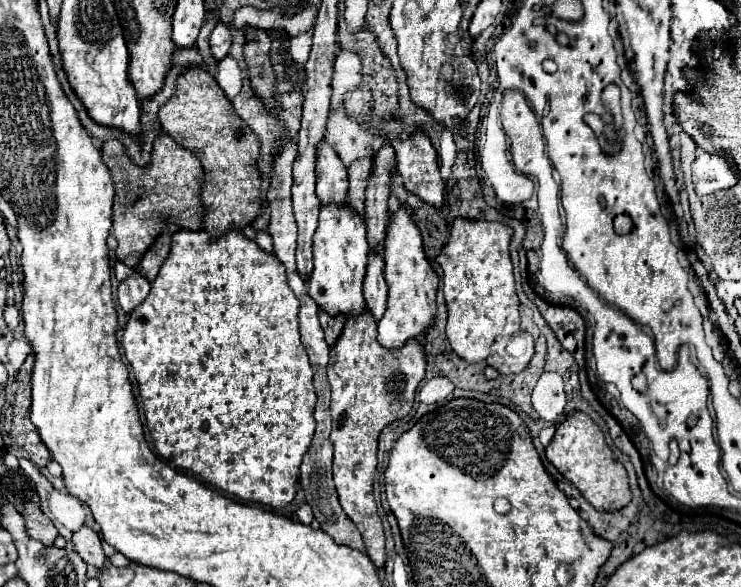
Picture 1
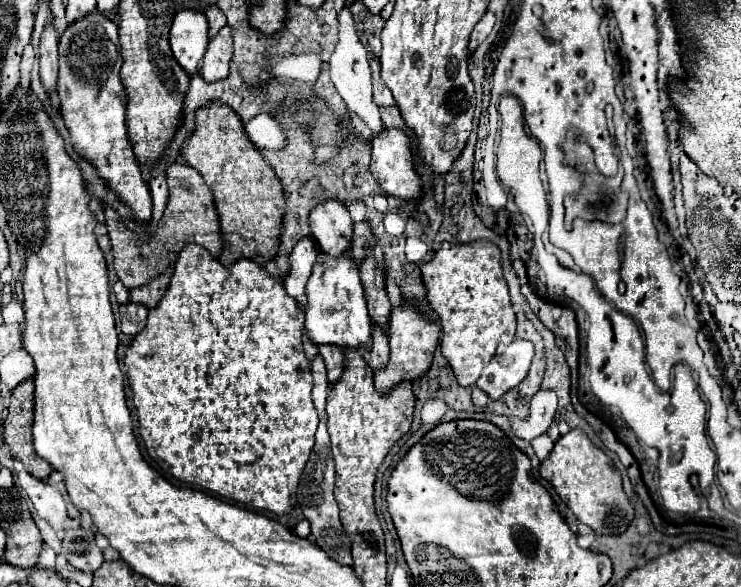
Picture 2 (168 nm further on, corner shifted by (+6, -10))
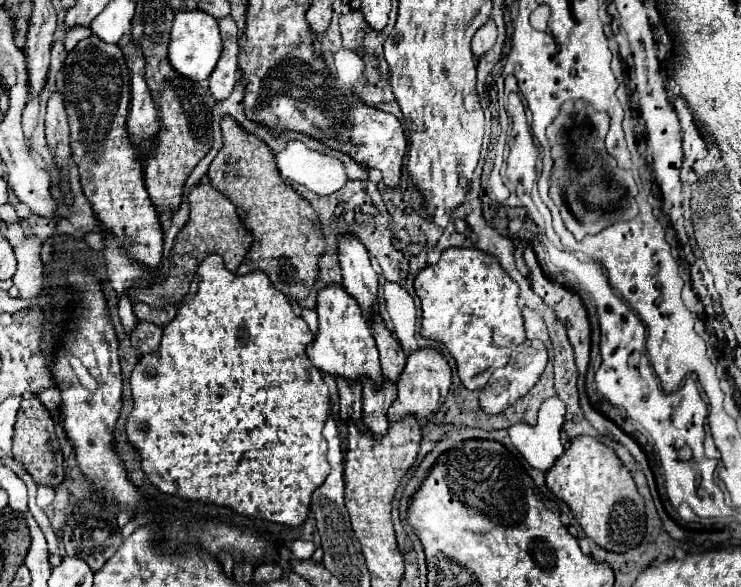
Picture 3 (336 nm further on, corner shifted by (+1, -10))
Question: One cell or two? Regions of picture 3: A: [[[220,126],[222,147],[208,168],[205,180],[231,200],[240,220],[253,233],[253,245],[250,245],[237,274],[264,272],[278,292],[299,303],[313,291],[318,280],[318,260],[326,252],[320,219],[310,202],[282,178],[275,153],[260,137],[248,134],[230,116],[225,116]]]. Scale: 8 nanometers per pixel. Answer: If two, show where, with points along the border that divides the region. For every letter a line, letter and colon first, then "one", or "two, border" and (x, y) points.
A: one

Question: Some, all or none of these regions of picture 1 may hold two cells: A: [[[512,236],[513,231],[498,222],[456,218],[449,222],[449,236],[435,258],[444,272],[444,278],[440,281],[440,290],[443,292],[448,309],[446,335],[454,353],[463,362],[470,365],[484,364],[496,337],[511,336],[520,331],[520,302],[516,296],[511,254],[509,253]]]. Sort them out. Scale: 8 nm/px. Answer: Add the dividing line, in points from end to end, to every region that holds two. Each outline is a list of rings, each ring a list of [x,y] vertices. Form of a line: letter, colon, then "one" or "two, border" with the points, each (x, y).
A: one

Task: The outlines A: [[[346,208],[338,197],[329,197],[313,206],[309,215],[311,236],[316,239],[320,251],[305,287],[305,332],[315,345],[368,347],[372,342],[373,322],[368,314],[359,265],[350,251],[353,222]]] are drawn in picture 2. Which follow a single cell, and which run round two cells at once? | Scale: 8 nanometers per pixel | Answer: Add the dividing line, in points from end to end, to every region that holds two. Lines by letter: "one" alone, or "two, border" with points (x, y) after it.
A: two, border (320, 250), (326, 251), (330, 255), (338, 255), (342, 251), (349, 250)

